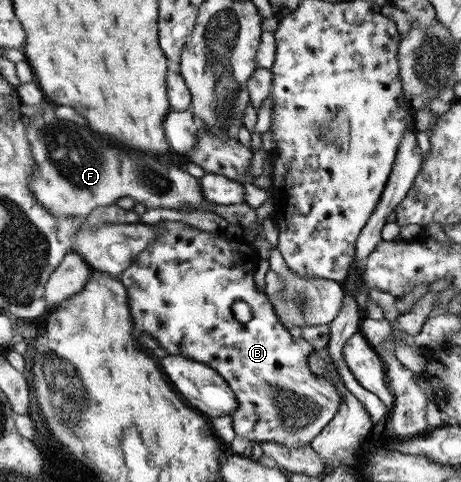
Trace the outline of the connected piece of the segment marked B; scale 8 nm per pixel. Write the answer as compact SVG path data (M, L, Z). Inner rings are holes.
M165 221L165 223L161 222L161 224L157 224L157 227L160 229L158 229L155 242L149 242L147 248L137 255L137 258L131 263L131 266L119 275L122 282L126 284L127 291L129 292L130 312L134 316L135 327L153 333L153 337L161 343L161 347L165 347L171 355L183 355L199 363L206 363L226 378L226 382L234 390L238 398L238 410L231 416L233 429L237 435L246 437L252 443L275 442L287 447L307 446L307 444L311 443L315 437L318 437L323 429L333 421L335 414L341 409L343 396L342 392L335 387L335 383L331 383L329 379L318 376L311 371L309 368L309 355L314 352L313 346L304 338L293 341L293 337L287 335L287 328L283 326L279 319L278 312L275 311L274 304L270 302L269 296L265 291L258 289L257 274L264 267L264 262L261 260L259 252L255 250L252 243L248 243L244 239L225 238L223 231L203 231L199 228L189 226L189 224L176 221L173 221L173 223L169 223L169 221ZM235 301L245 301L245 303L249 304L252 319L247 323L241 323L233 315L232 305Z

